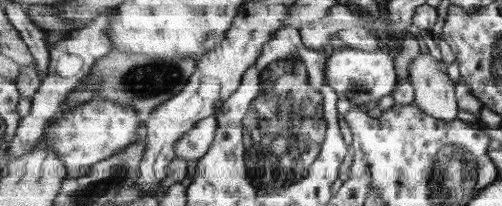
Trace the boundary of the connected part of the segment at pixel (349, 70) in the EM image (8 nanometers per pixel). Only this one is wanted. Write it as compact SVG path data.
M351 47L333 50L326 75L327 82L335 88L340 99L348 99L351 106L365 107L366 103L392 95L400 82L395 71L395 59L383 48L377 51L363 51Z

